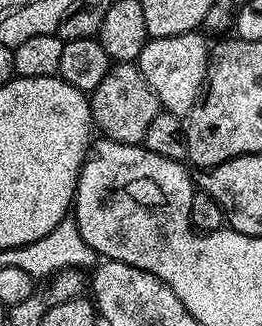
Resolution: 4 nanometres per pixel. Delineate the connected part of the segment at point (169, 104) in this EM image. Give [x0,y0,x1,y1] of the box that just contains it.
[139,33,210,117]

